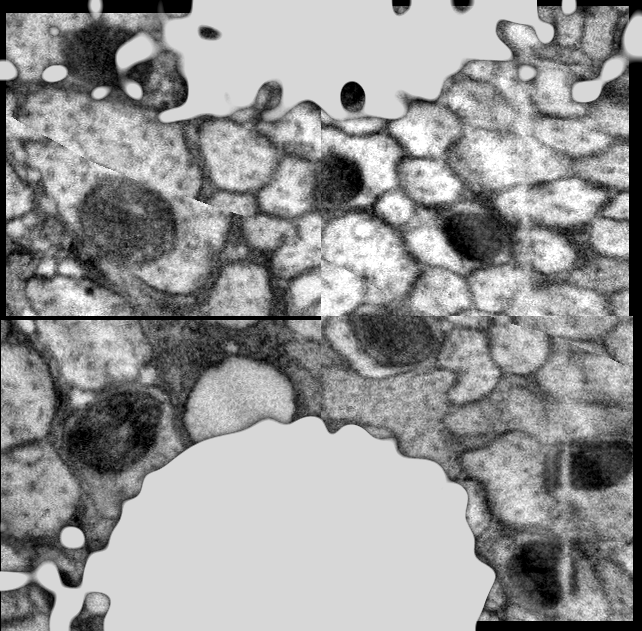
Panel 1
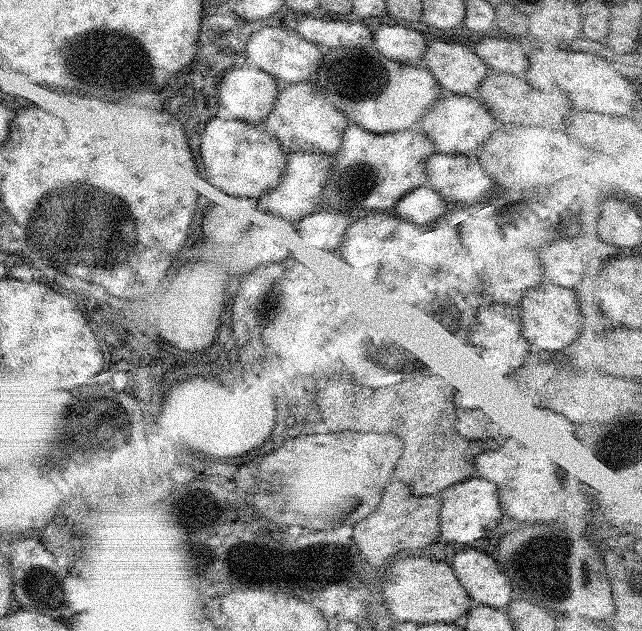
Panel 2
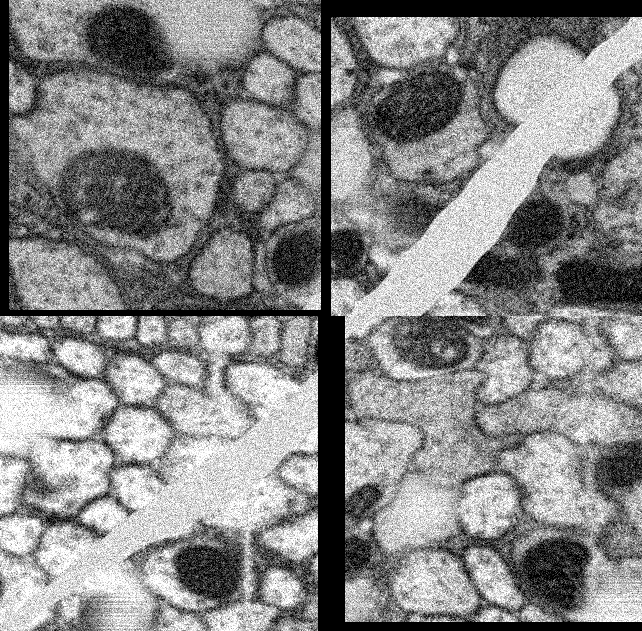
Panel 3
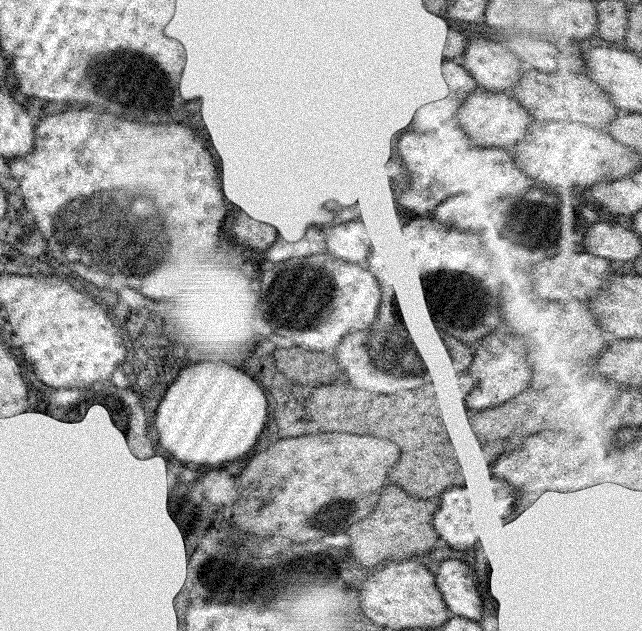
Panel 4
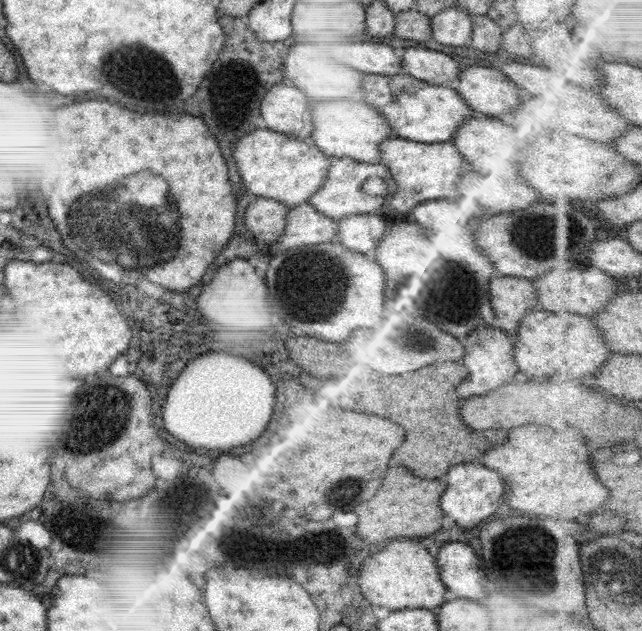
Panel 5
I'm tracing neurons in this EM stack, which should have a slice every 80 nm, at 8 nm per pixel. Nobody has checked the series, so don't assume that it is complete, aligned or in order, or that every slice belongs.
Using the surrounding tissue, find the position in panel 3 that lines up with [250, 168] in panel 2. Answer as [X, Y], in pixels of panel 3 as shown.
[265, 142]

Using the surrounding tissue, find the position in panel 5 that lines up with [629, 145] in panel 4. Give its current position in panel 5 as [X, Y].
[625, 156]

